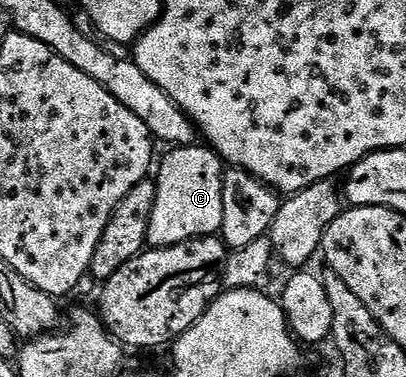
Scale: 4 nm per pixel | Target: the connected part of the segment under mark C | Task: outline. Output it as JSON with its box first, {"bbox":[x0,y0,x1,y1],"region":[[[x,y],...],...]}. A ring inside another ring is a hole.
{"bbox":[148,143,226,249],"region":[[[201,143],[173,147],[166,153],[169,154],[162,161],[160,158],[155,169],[157,194],[155,207],[151,211],[148,244],[152,248],[162,249],[196,237],[220,234],[226,170],[220,155],[212,147]]]}

